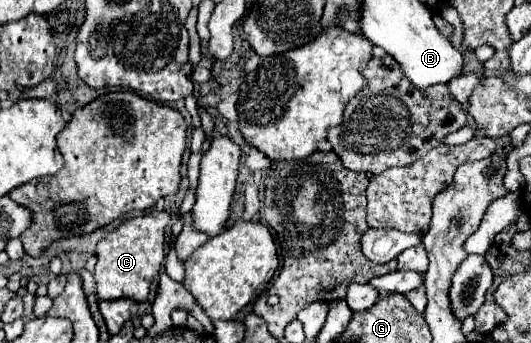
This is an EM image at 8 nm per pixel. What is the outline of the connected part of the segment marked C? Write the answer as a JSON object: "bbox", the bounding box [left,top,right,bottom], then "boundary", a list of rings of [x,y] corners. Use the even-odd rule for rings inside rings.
{"bbox":[94,209,172,303],"boundary":[[[152,209],[150,213],[142,217],[124,221],[120,227],[116,227],[114,231],[106,233],[106,237],[100,239],[96,247],[98,265],[94,271],[96,289],[98,289],[100,299],[112,301],[112,299],[126,297],[136,303],[142,303],[148,299],[150,285],[158,277],[160,267],[166,259],[164,233],[166,233],[166,225],[170,223],[170,219],[172,217],[168,211]]]}

